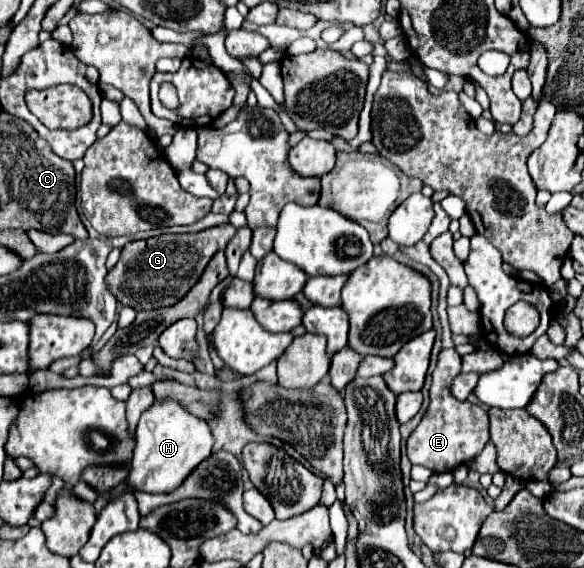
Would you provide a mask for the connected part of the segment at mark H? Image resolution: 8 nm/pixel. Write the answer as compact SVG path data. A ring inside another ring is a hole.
M155 399L155 403L147 411L143 411L137 425L137 445L129 483L139 491L169 493L179 487L203 459L211 455L211 449L213 435L207 421L183 409L175 399Z

